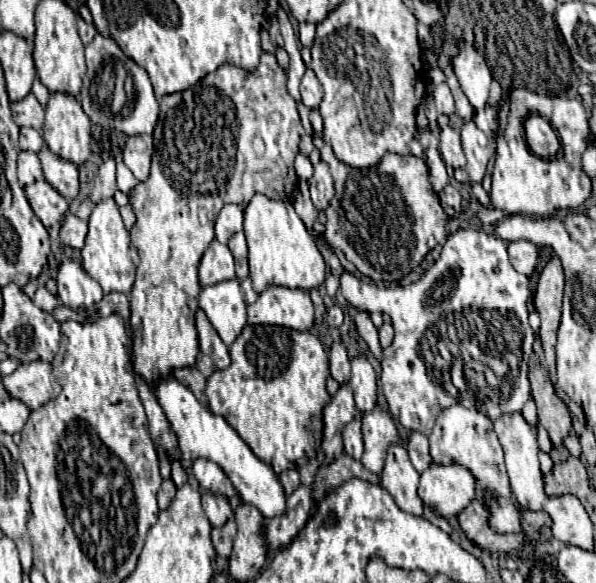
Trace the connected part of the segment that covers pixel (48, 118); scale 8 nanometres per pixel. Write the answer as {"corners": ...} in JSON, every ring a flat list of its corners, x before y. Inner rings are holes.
{"corners":[[53,92,47,108,45,108,45,126,43,126,43,140,49,146,51,152,55,152,57,156,71,160,73,164,83,164,89,156,89,144,91,144,91,120,89,116,83,112,81,102,65,92]]}

